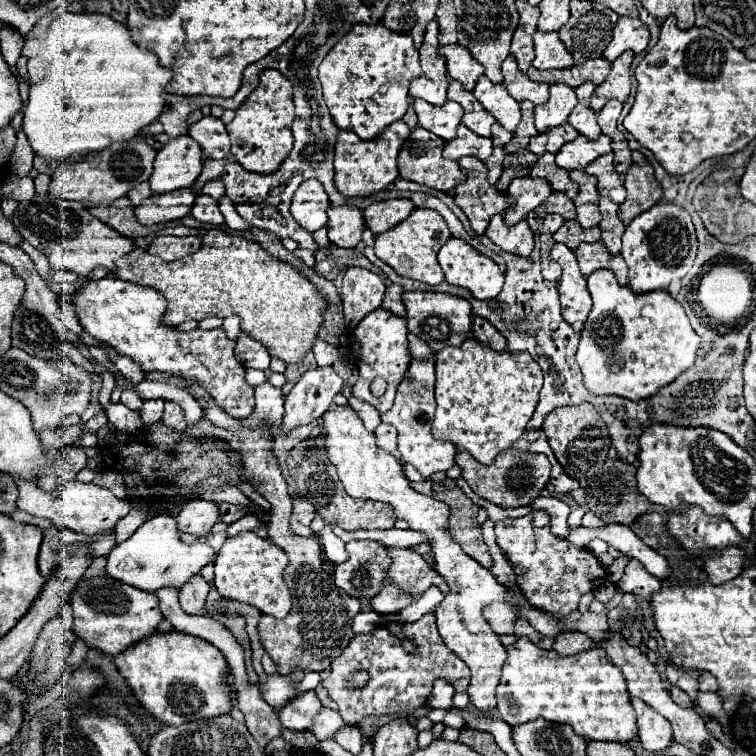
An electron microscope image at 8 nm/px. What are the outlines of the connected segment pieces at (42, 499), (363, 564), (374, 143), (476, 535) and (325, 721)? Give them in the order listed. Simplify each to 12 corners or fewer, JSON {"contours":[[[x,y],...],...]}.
{"contours":[[[17,478],[17,508],[59,530],[113,534],[131,504],[69,482],[43,492]],[[349,542],[333,580],[365,602],[379,592],[391,558],[381,542]],[[399,120],[373,140],[341,130],[335,188],[371,196],[397,176]],[[451,478],[431,496],[451,510],[451,538],[489,568],[493,560],[475,522],[479,506]],[[321,708],[309,726],[317,740],[333,738],[343,718],[329,708]]]}

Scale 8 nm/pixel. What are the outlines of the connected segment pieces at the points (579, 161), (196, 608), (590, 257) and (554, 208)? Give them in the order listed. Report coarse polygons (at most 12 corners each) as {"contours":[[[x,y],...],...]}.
{"contours":[[[577,136],[555,158],[563,170],[585,170],[611,152],[611,138]],[[195,576],[179,592],[187,614],[203,614],[209,584]],[[603,242],[575,250],[583,276],[607,268],[627,286],[627,264],[621,254],[609,254]],[[553,192],[549,212],[561,214],[565,220],[575,218],[573,200]]]}

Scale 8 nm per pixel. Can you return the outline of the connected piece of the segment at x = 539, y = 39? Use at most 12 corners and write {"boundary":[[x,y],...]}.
{"boundary":[[557,32],[533,36],[537,70],[571,68]]}

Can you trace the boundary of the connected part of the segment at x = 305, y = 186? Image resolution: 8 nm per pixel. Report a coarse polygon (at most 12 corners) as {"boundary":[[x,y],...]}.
{"boundary":[[319,180],[295,190],[291,214],[303,230],[327,222],[329,200]]}

